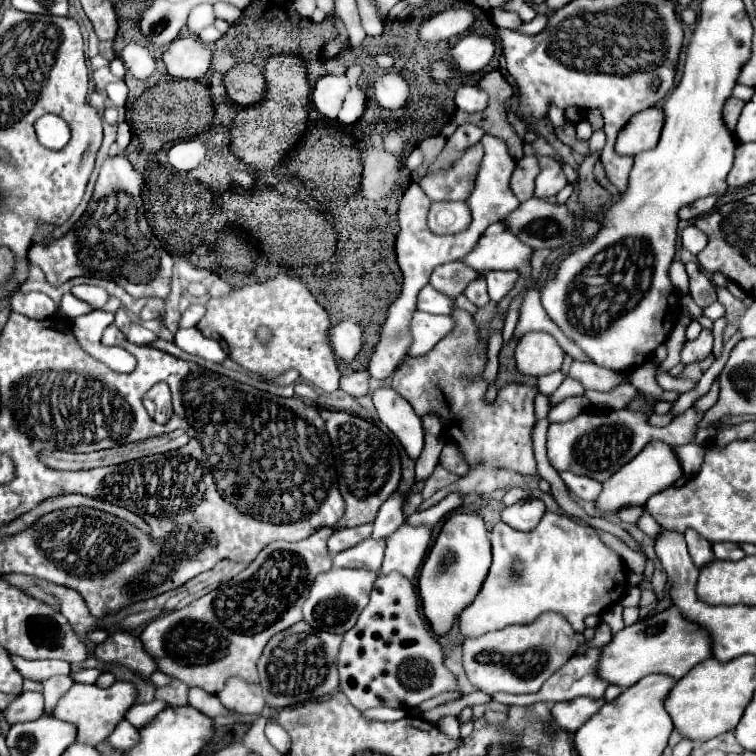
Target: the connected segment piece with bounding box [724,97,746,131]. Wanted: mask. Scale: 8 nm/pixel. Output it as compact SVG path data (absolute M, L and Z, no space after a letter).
M730 97L730 99L726 101L726 105L724 105L724 121L728 123L728 129L730 129L730 131L734 131L736 121L738 121L740 111L742 111L744 105L746 105L746 103L740 101L740 99L736 99L736 97Z

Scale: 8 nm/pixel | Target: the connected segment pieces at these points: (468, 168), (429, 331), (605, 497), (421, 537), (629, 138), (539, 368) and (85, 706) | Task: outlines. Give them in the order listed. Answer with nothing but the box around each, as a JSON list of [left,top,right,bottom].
[[420,143,482,201],[410,311,456,357],[596,439,684,513],[380,523,432,579],[616,107,664,155],[516,331,564,377],[52,681,138,745]]

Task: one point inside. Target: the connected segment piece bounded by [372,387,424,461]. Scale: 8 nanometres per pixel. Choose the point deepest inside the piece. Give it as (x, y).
(395, 413)

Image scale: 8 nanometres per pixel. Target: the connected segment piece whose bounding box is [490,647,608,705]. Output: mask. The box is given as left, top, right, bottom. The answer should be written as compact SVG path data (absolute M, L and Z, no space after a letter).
M588 647L582 655L570 657L570 659L566 661L566 665L560 667L560 669L546 681L546 685L544 685L538 693L534 693L534 695L506 695L506 693L494 693L494 695L490 695L490 697L492 697L492 701L506 703L506 705L534 705L534 703L538 703L538 701L544 701L544 703L552 701L552 703L558 703L558 701L570 701L570 699L582 697L582 695L586 695L586 697L602 697L604 691L606 691L606 687L608 687L608 681L604 681L604 679L598 677L596 665L598 665L598 661L600 661L600 653L602 653L602 647Z

